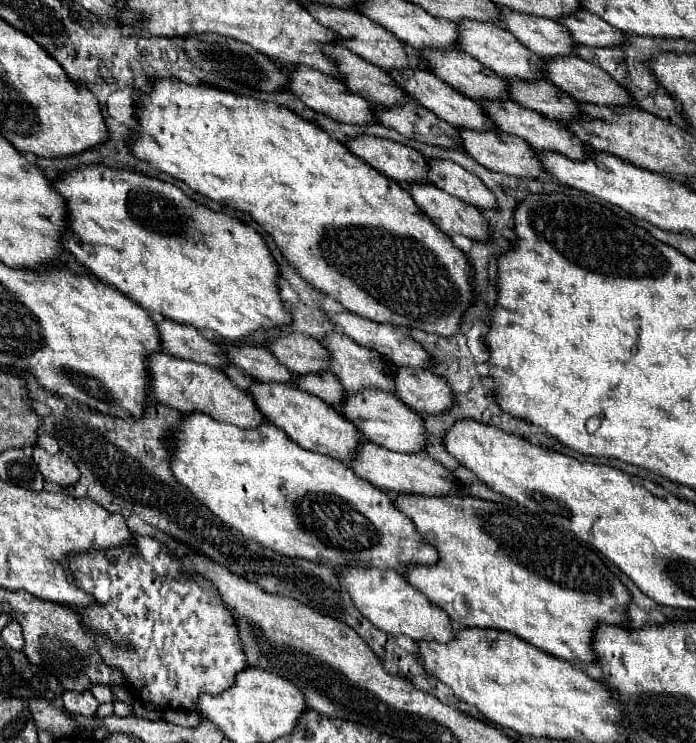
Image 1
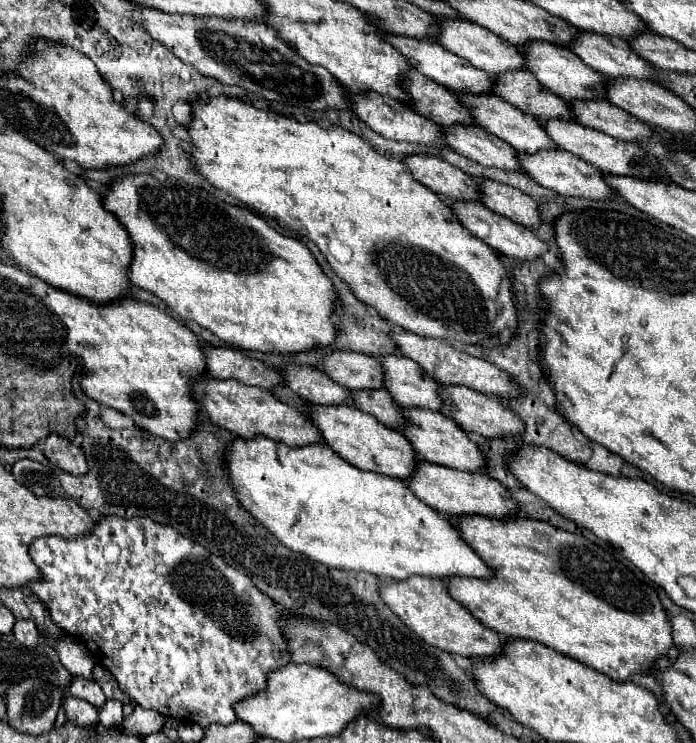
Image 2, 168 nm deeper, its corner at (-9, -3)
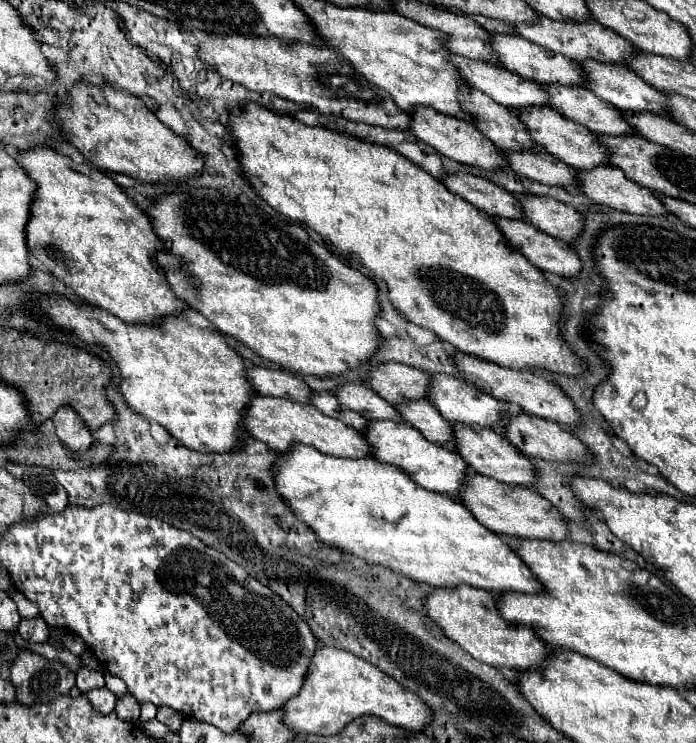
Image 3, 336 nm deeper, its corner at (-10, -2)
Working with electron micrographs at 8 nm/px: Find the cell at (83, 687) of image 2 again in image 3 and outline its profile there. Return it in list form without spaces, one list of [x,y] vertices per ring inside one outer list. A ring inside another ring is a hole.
[[[80,667],[80,671],[76,673],[76,687],[86,693],[98,687],[104,687],[104,675],[100,671],[88,669],[88,667]]]

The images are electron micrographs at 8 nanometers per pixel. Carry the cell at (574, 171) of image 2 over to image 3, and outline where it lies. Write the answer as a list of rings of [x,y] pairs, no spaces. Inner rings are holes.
[[[596,167],[592,171],[580,171],[578,175],[578,189],[580,193],[584,193],[586,197],[590,197],[592,201],[624,211],[624,213],[634,213],[634,215],[652,215],[652,217],[666,217],[668,209],[664,207],[664,203],[660,201],[660,197],[652,191],[648,191],[646,187],[640,187],[638,183],[632,183],[620,169],[616,167]]]

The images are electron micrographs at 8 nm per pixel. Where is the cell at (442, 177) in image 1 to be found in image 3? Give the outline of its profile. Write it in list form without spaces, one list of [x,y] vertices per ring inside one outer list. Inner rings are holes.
[[[520,197],[526,221],[540,231],[562,239],[566,243],[574,243],[578,235],[584,231],[584,217],[578,209],[560,203],[552,197]]]

